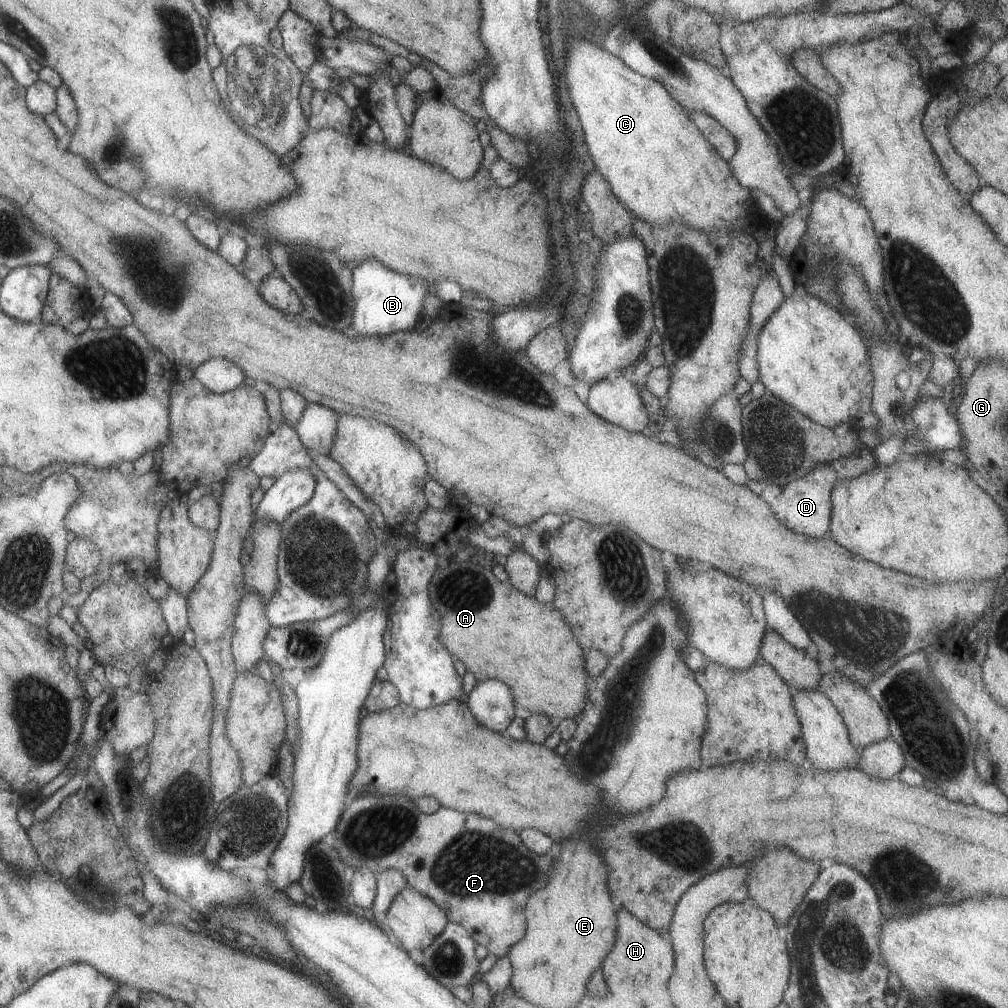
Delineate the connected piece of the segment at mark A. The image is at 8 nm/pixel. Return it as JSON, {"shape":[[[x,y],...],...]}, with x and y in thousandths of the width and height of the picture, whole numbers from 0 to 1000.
{"shape":[[[461,552],[447,554],[439,558],[439,562],[434,562],[432,567],[427,571],[424,589],[426,590],[428,601],[432,604],[432,607],[434,607],[437,613],[435,632],[438,635],[438,639],[445,646],[445,649],[449,653],[453,653],[453,655],[459,659],[463,667],[467,667],[473,677],[483,674],[496,675],[507,686],[510,698],[515,698],[515,700],[523,702],[527,709],[543,709],[547,714],[553,715],[562,712],[568,713],[571,708],[576,706],[576,703],[581,698],[581,675],[584,672],[579,664],[580,645],[574,641],[572,634],[568,631],[563,618],[558,613],[558,609],[553,604],[534,598],[530,592],[520,590],[505,577],[495,577],[489,568],[487,569],[487,567],[481,565],[481,563],[475,563],[475,560],[467,560]]]}

